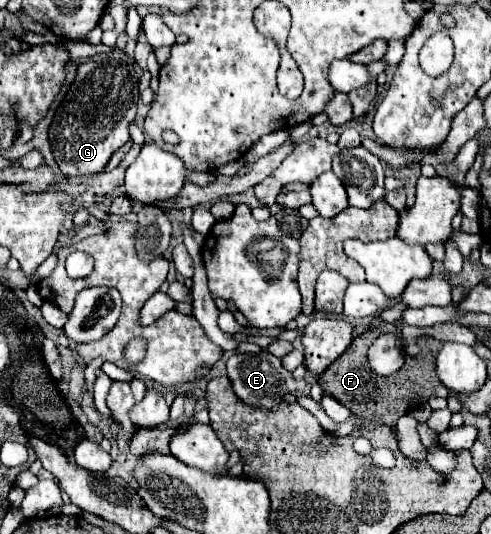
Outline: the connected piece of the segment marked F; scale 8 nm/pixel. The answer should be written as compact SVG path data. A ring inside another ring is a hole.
M379 323L375 329L369 329L367 333L355 337L351 341L351 347L347 347L347 351L323 371L323 375L319 377L319 385L323 387L325 393L331 393L339 403L343 403L351 413L359 417L369 417L369 419L381 419L381 423L395 427L397 419L409 413L409 409L413 409L417 403L427 401L431 395L449 397L449 389L443 387L443 383L439 383L439 377L435 373L435 355L439 347L443 347L443 343L427 335L417 339L419 355L407 357L405 365L397 373L387 375L387 377L373 373L367 361L367 349L371 347L371 341L375 337L379 337L381 333L389 333L389 331L397 333L397 325Z

